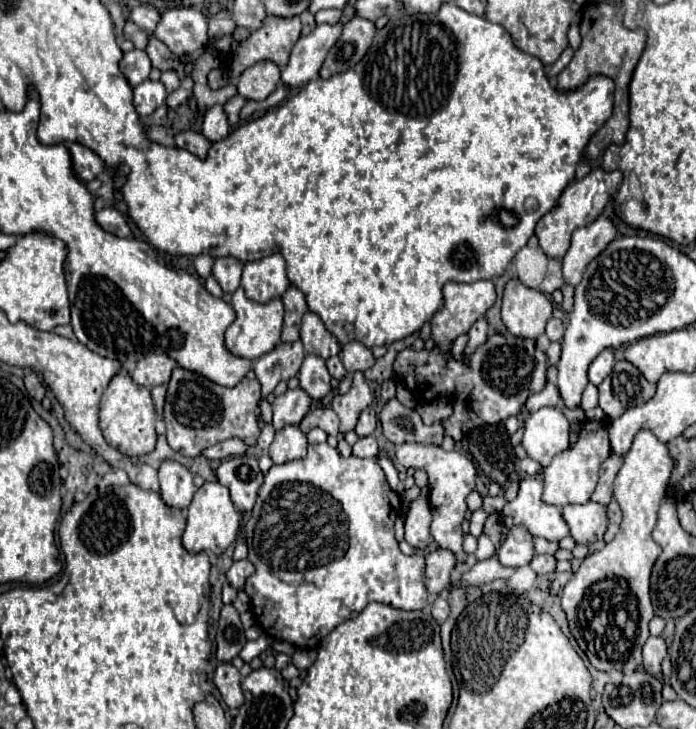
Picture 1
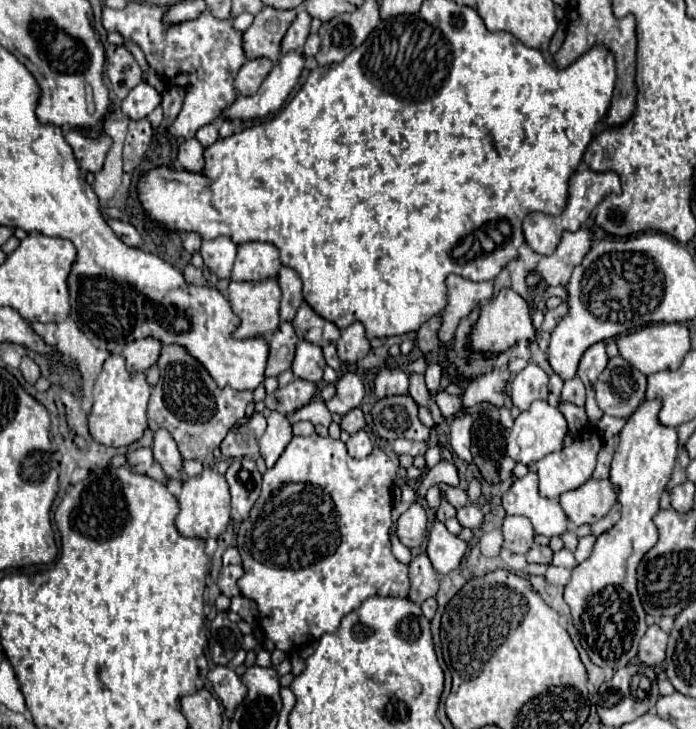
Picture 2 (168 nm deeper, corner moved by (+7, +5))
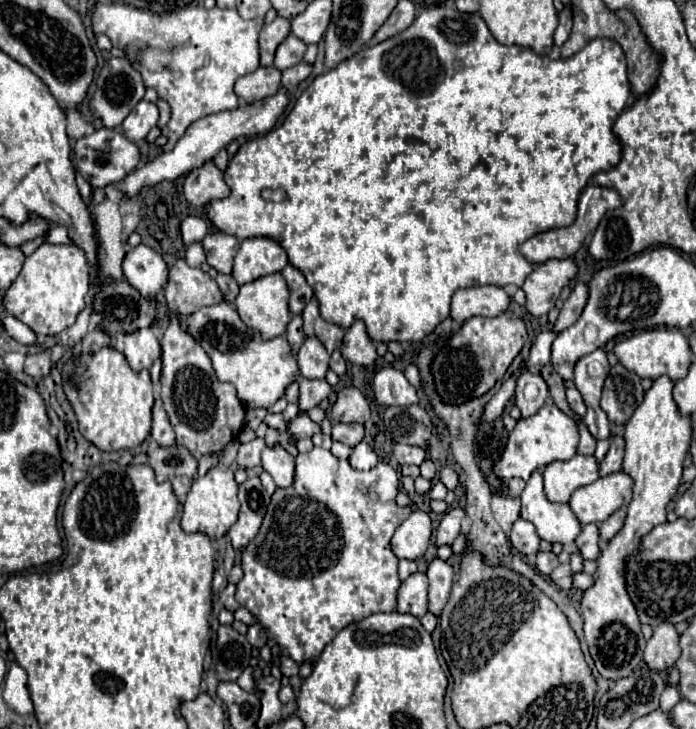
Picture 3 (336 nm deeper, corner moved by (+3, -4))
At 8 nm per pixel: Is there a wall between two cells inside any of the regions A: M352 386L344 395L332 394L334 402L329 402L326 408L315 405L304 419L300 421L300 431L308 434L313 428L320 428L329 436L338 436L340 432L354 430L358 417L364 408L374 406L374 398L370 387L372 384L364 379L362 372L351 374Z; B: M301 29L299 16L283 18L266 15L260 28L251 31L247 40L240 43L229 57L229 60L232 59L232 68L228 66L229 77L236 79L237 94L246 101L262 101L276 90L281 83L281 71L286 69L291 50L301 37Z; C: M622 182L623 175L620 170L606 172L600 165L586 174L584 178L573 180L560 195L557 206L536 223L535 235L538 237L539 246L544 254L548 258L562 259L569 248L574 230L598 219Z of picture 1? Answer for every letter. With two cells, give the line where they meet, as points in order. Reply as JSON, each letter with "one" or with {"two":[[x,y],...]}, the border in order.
{"A":{"two":[[330,405],[338,418],[338,428],[341,431]]},"B":{"two":[[280,71],[272,61],[263,59],[247,67],[235,78]]},"C":"one"}

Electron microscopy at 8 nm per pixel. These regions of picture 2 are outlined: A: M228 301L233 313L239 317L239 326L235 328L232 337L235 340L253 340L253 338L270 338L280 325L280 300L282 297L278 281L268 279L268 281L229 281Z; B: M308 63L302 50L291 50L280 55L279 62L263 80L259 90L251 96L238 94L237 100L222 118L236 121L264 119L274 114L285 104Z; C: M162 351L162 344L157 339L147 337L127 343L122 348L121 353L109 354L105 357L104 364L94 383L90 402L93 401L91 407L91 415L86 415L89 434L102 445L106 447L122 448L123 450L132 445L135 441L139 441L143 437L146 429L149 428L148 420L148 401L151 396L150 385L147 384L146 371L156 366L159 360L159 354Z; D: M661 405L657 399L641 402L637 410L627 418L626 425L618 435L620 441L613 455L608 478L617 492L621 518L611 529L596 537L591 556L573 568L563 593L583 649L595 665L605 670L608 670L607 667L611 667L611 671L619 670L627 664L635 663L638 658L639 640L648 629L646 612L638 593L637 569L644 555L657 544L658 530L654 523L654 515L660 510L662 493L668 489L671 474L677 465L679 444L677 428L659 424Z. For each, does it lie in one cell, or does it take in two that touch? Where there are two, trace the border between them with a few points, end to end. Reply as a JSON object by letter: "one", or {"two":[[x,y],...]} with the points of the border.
{"A":"one","B":"one","C":{"two":[[121,353],[125,359],[125,367],[130,372],[140,371],[145,374]]},"D":"one"}

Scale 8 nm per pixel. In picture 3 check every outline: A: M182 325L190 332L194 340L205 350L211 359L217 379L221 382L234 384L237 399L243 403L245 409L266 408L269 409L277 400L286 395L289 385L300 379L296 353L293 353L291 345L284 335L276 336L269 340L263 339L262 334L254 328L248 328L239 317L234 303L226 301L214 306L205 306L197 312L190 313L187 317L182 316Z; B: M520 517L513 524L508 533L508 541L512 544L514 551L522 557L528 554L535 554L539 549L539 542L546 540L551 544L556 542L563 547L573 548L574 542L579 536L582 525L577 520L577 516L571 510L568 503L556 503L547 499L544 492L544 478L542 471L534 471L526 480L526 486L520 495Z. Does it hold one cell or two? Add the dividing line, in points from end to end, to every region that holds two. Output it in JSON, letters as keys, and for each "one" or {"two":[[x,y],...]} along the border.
{"A":"one","B":{"two":[[520,517],[526,519],[542,538]]}}

